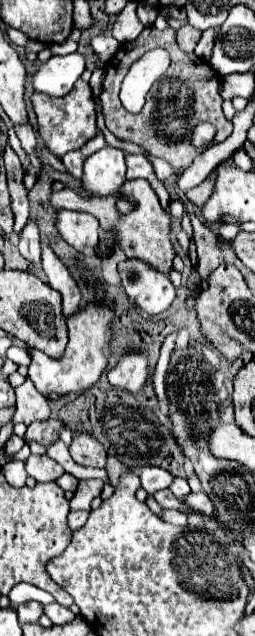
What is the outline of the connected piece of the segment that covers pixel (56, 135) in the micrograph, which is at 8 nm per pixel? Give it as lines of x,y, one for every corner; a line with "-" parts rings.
80,79
68,95
58,97
58,99
50,99
42,93
34,93
30,99
32,99
34,111
38,117
38,133
44,139
44,143
52,155
64,157
68,151
80,149
86,141
90,141
96,135
98,129
96,129
94,97
92,97
90,85
86,81

